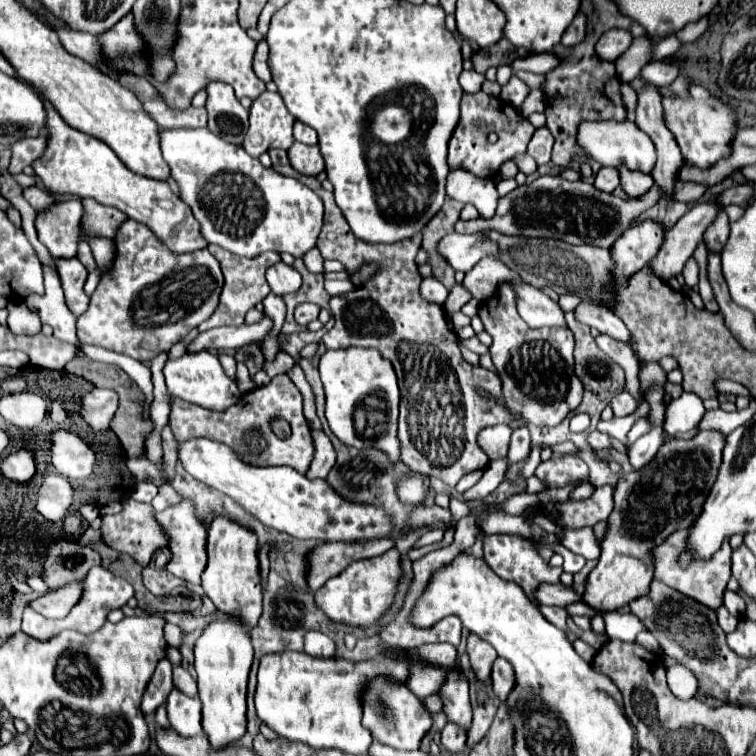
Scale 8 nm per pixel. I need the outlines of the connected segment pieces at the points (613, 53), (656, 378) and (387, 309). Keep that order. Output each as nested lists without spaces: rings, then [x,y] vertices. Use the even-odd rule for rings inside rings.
[[[609,30],[601,36],[601,40],[597,42],[597,54],[603,60],[615,62],[633,42],[633,36],[627,30]]]
[[[643,362],[641,364],[641,374],[639,374],[639,378],[641,378],[641,390],[645,392],[645,388],[649,386],[649,384],[653,384],[653,382],[657,382],[657,384],[665,384],[667,380],[665,380],[665,372],[663,372],[663,368],[659,366],[659,362]]]
[[[289,164],[277,166],[275,170],[297,178],[323,200],[325,224],[317,242],[321,256],[343,262],[349,274],[367,262],[377,262],[383,266],[383,272],[365,286],[349,292],[347,296],[331,298],[329,304],[335,326],[323,336],[323,344],[327,350],[349,346],[377,348],[381,356],[393,364],[401,392],[399,440],[403,464],[413,472],[441,478],[449,486],[455,486],[467,472],[483,470],[487,464],[487,454],[477,444],[477,436],[487,426],[507,424],[509,412],[493,400],[479,398],[475,388],[481,386],[493,396],[499,396],[501,380],[495,372],[485,370],[483,366],[471,366],[461,356],[457,348],[457,334],[447,328],[443,308],[439,304],[425,302],[419,296],[421,276],[417,274],[415,256],[421,248],[421,234],[405,238],[397,244],[363,242],[355,238],[337,208],[333,194],[323,190],[317,178],[303,176]]]

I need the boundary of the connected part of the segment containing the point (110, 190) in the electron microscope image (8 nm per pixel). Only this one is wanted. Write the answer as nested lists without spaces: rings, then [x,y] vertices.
[[[43,96],[41,100],[45,102],[47,110],[47,148],[33,162],[33,170],[47,190],[51,190],[53,194],[75,194],[79,198],[93,198],[105,206],[113,206],[127,214],[131,220],[149,226],[159,236],[159,240],[163,240],[175,254],[207,248],[207,240],[201,236],[191,208],[177,194],[171,192],[167,182],[133,174],[103,140],[85,132],[77,132],[77,128],[69,128],[69,124],[61,120],[59,112]]]

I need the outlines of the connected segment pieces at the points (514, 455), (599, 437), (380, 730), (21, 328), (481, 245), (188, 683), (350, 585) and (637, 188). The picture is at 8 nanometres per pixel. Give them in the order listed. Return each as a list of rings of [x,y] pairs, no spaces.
[[[517,428],[513,432],[513,438],[511,438],[511,448],[509,448],[509,464],[515,464],[515,462],[521,462],[529,456],[529,448],[531,448],[531,438],[529,438],[529,430],[527,428]]]
[[[593,430],[589,436],[587,436],[587,444],[593,448],[593,450],[609,450],[611,444],[609,444],[609,436],[607,434],[601,434],[597,430]]]
[[[373,680],[365,688],[363,704],[363,724],[369,728],[373,740],[387,744],[395,750],[419,750],[423,736],[431,730],[433,720],[423,702],[403,684],[385,684],[383,680]]]
[[[9,302],[9,330],[13,334],[35,336],[41,332],[41,322],[35,312],[31,312],[23,302]]]
[[[447,234],[439,244],[437,252],[455,272],[469,272],[483,256],[497,256],[499,248],[487,234]]]
[[[173,666],[173,684],[177,690],[191,692],[191,696],[197,696],[197,682],[191,678],[191,674],[183,666]]]
[[[393,548],[381,556],[349,564],[339,576],[329,578],[325,586],[315,592],[315,602],[331,620],[351,626],[369,626],[391,606],[399,576],[399,552]]]
[[[619,166],[619,174],[621,174],[621,188],[625,190],[625,194],[629,198],[639,198],[645,192],[649,192],[649,188],[653,186],[653,178],[645,176],[641,172],[631,172],[631,170]]]

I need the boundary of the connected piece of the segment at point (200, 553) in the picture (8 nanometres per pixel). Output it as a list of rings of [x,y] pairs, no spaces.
[[[181,500],[175,508],[163,510],[161,514],[157,514],[155,518],[161,524],[163,534],[169,540],[169,550],[171,550],[171,560],[169,560],[169,572],[177,578],[181,578],[187,584],[201,584],[201,574],[207,566],[207,530],[201,526],[201,522],[195,516],[195,508],[189,500]]]

